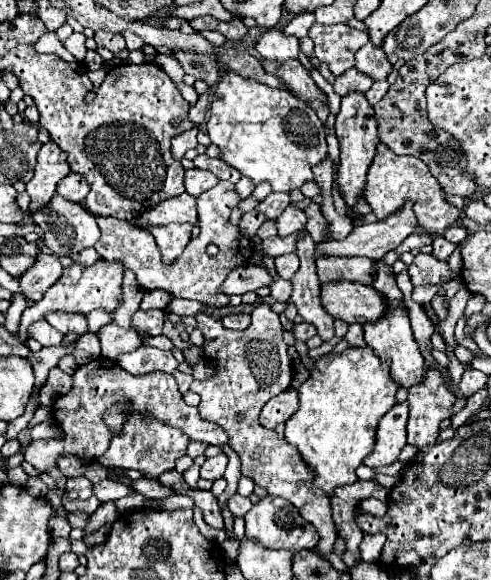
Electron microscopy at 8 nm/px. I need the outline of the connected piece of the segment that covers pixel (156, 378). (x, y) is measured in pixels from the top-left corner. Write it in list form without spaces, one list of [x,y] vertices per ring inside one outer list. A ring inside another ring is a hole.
[[[98,357],[98,359],[90,361],[88,365],[78,367],[78,371],[74,373],[72,379],[74,379],[72,391],[64,397],[58,397],[56,403],[52,405],[54,423],[60,427],[62,435],[58,439],[32,441],[26,447],[24,459],[28,463],[32,463],[38,471],[56,467],[56,459],[60,455],[76,455],[76,457],[84,459],[86,463],[96,461],[110,447],[110,437],[112,437],[110,429],[102,423],[102,415],[114,403],[124,403],[124,401],[132,403],[132,407],[134,407],[132,413],[148,413],[150,417],[154,417],[166,425],[178,427],[194,441],[204,441],[208,445],[228,445],[224,429],[220,429],[214,423],[202,421],[198,415],[198,409],[188,407],[182,401],[182,393],[178,391],[176,381],[170,373],[154,371],[150,375],[130,375],[130,373],[122,371],[114,361],[106,359],[106,365],[104,365],[104,359]]]

